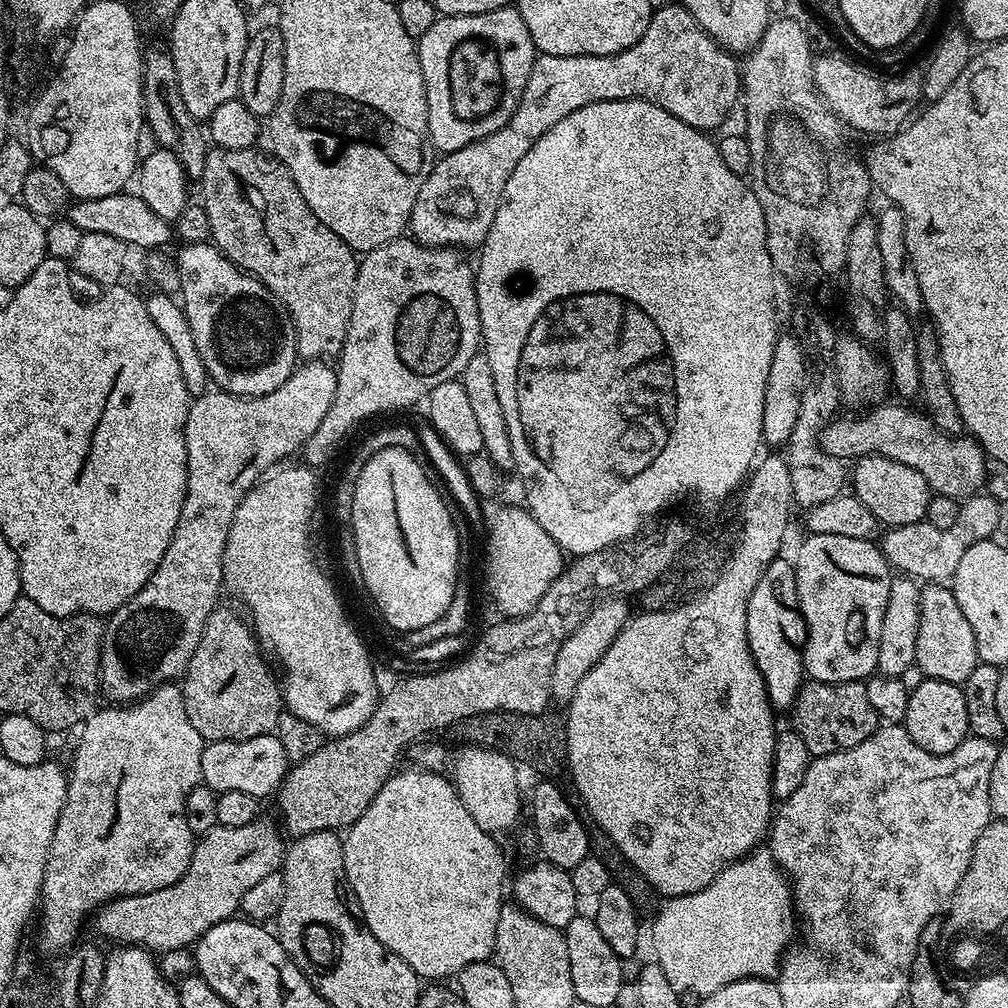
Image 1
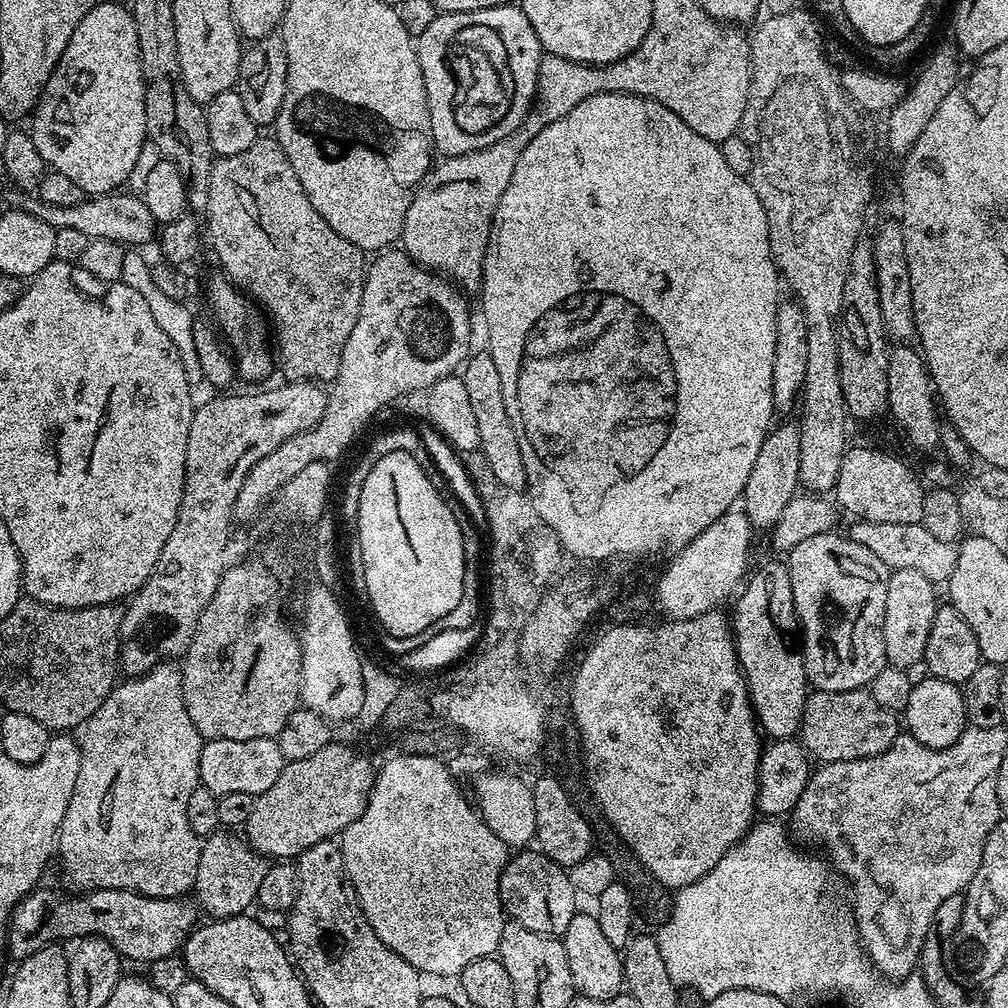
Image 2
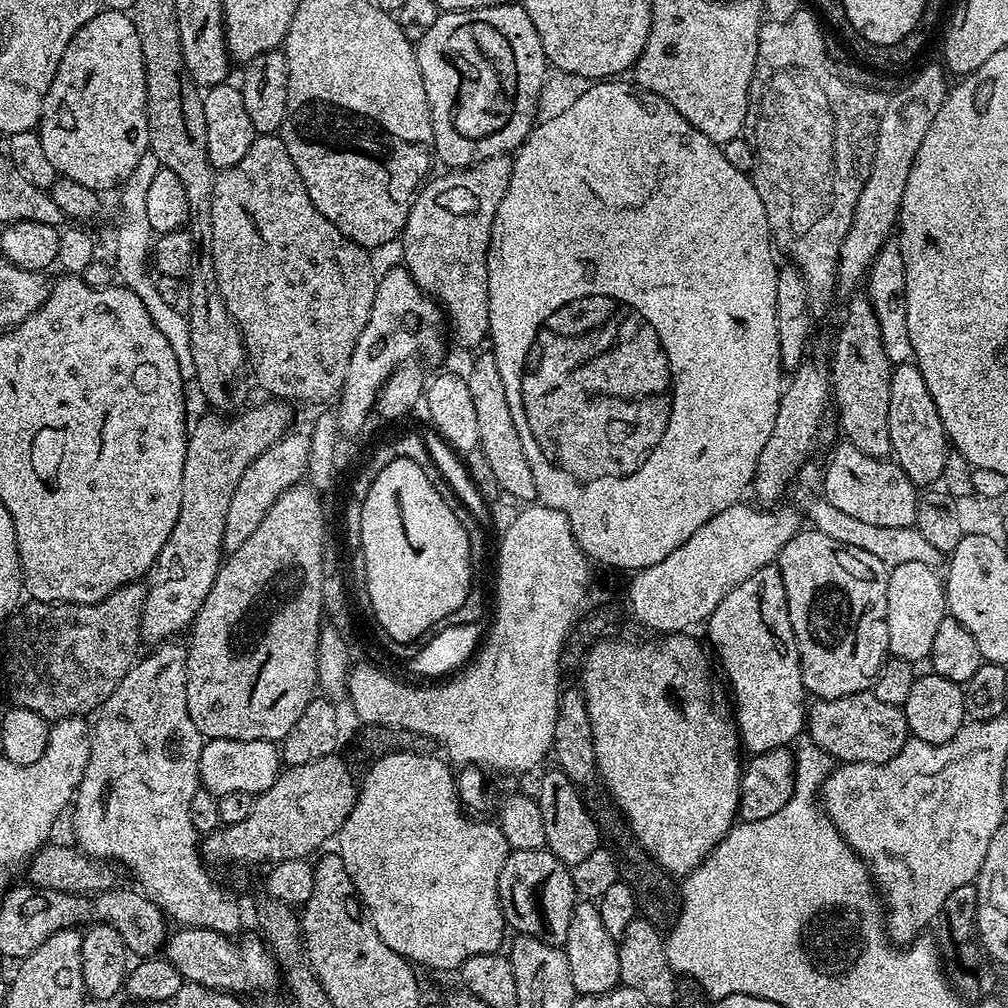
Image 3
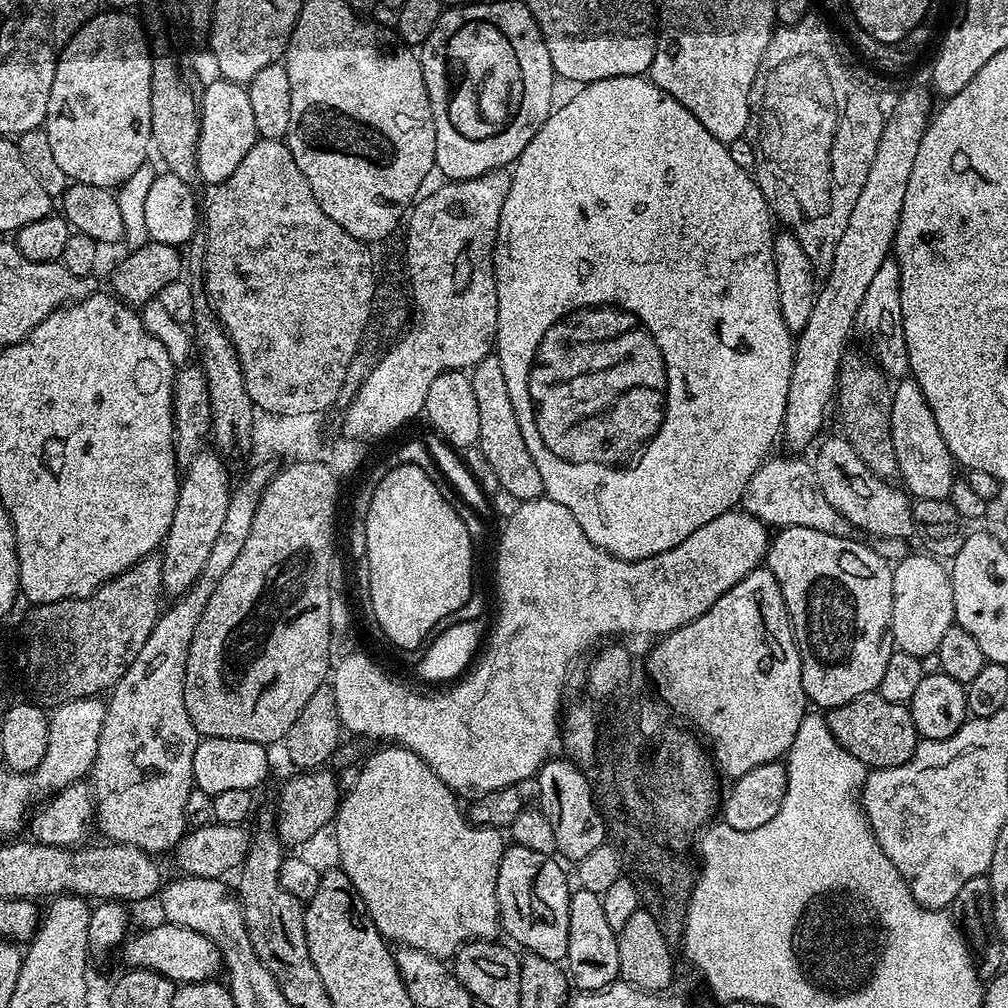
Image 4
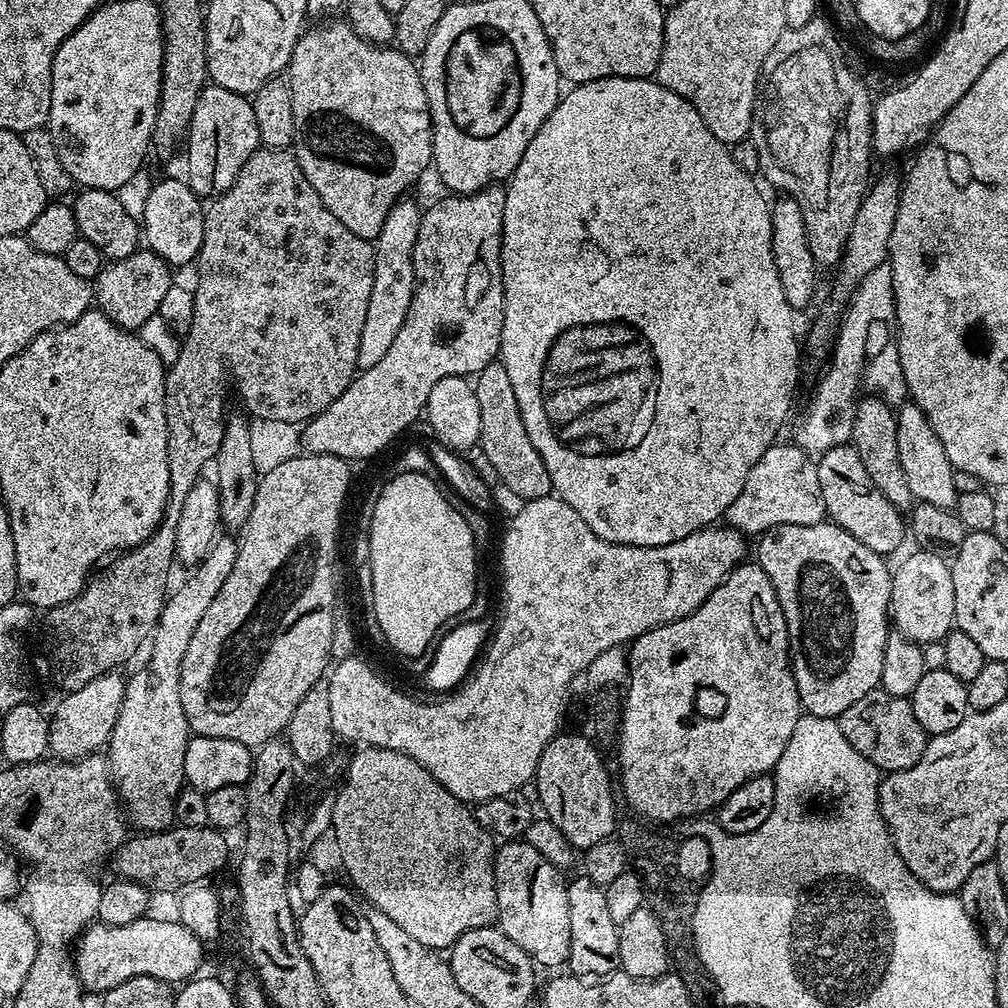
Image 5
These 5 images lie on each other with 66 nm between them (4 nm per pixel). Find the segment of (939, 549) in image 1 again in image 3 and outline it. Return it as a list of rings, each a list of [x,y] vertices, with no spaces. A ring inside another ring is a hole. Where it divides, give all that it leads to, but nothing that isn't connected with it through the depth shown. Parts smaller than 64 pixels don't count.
[[[823,498],[812,500],[808,504],[808,516],[813,520],[815,531],[835,538],[837,542],[846,542],[850,546],[858,546],[858,550],[866,550],[866,554],[874,554],[878,562],[882,562],[889,570],[903,566],[905,562],[922,562],[933,566],[939,565],[942,554],[935,549],[919,530],[913,526],[873,526],[871,522],[861,522],[851,514],[838,510],[830,501]]]

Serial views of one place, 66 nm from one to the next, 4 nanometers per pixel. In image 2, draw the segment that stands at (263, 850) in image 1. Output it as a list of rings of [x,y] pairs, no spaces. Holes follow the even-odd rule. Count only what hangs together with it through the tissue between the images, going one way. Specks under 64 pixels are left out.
[[[218,830],[203,841],[198,874],[195,875],[193,897],[213,919],[247,913],[256,901],[257,892],[270,867],[269,857],[253,850],[243,835]],[[43,888],[35,889],[24,896],[23,899],[16,904],[14,911],[12,911],[11,918],[8,922],[8,946],[7,953],[12,954],[15,961],[21,961],[30,957],[31,954],[37,953],[38,950],[45,947],[49,943],[65,942],[68,938],[74,938],[73,940],[84,939],[85,936],[100,936],[106,938],[112,946],[121,954],[123,959],[134,960],[136,962],[142,962],[142,964],[149,964],[154,961],[158,961],[160,958],[166,958],[168,956],[175,955],[182,947],[185,937],[195,927],[196,921],[194,921],[194,910],[190,906],[183,906],[184,902],[177,899],[158,899],[153,896],[140,895],[134,891],[122,890],[121,888],[98,888],[92,892],[87,892],[82,895],[67,894],[64,896],[60,892],[54,892],[52,890],[42,890]]]

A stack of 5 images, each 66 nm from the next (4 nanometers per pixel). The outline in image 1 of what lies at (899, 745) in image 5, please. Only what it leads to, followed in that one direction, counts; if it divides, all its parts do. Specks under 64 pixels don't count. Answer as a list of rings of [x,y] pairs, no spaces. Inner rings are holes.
[[[809,679],[801,684],[800,692],[790,709],[791,727],[806,742],[806,750],[812,757],[834,754],[838,750],[850,750],[858,742],[866,742],[876,733],[878,717],[874,706],[866,698],[866,683],[859,680],[827,684]]]

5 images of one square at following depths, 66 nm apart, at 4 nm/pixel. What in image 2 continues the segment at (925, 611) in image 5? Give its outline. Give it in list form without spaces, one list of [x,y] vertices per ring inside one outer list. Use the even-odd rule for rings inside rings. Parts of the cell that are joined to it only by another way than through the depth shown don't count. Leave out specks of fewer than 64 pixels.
[[[898,570],[889,575],[882,638],[886,642],[886,658],[891,667],[906,669],[924,659],[930,626],[938,607],[936,592],[937,585],[915,570]]]

